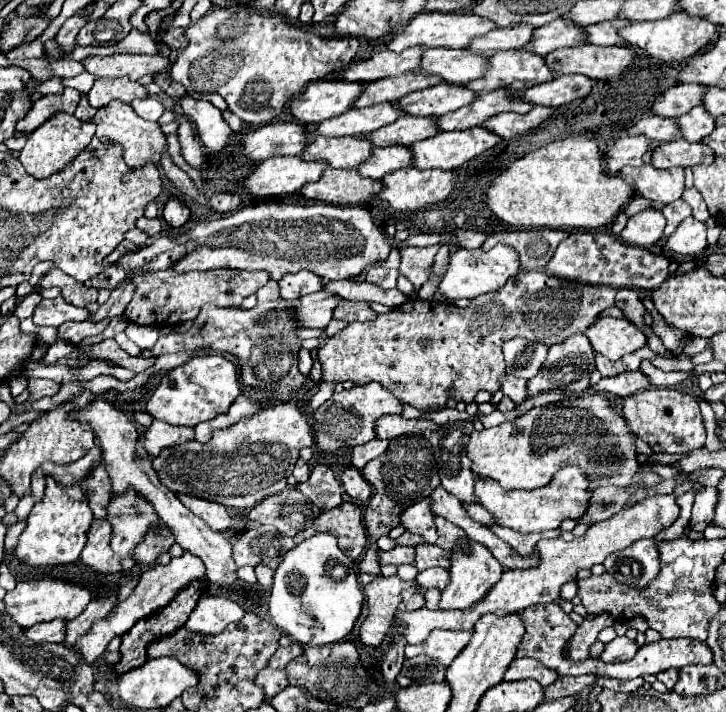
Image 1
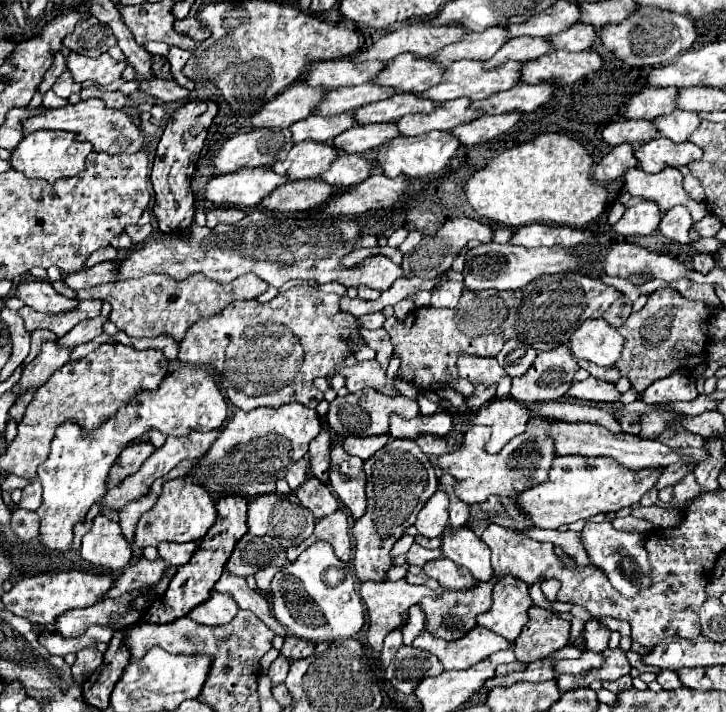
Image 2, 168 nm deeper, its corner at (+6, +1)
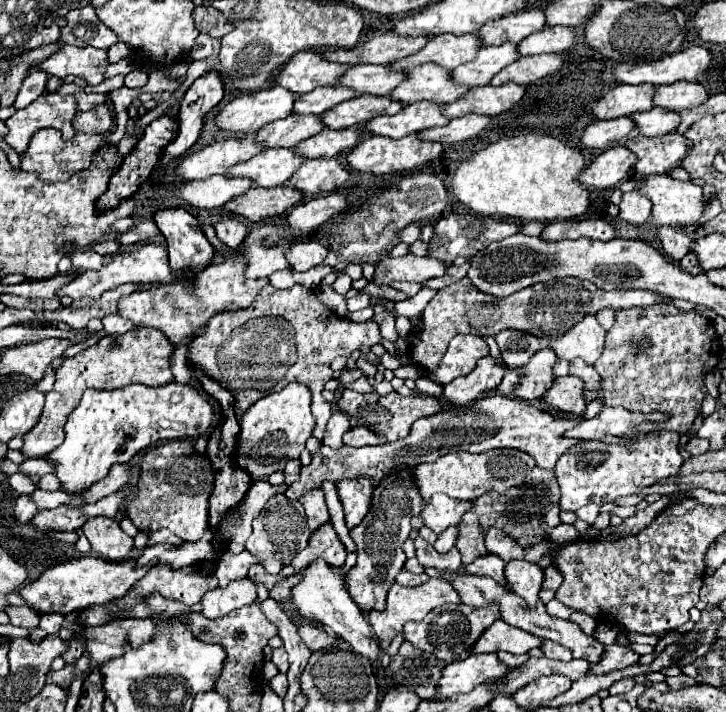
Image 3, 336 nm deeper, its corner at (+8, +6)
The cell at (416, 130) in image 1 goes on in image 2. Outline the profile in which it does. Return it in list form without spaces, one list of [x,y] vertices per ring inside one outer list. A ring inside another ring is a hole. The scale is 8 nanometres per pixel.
[[[395,122],[387,124],[363,124],[357,128],[349,128],[333,140],[333,146],[347,154],[361,154],[367,150],[379,150],[391,138],[397,138],[399,130]]]

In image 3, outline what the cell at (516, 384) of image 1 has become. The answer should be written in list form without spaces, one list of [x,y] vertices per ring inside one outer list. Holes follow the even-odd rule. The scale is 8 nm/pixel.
[[[457,335],[451,339],[449,349],[447,349],[445,357],[441,359],[441,365],[433,373],[427,373],[427,375],[423,369],[421,377],[427,377],[437,385],[447,385],[453,379],[457,379],[459,375],[471,373],[473,367],[477,365],[477,361],[485,355],[489,355],[489,347],[481,337]]]

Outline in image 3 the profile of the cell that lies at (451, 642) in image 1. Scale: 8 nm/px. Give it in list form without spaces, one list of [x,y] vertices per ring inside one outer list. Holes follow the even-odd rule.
[[[495,621],[473,645],[471,653],[497,653],[497,651],[507,651],[513,655],[523,655],[529,653],[535,647],[543,647],[543,641],[507,625],[505,621]]]

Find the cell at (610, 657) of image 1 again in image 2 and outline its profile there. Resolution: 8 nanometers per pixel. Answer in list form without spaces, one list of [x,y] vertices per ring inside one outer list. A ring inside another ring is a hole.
[[[585,650],[581,654],[581,658],[577,658],[577,660],[559,660],[555,664],[555,672],[557,674],[583,674],[583,672],[589,672],[591,668],[603,666],[603,662],[605,662],[605,658],[601,652]]]

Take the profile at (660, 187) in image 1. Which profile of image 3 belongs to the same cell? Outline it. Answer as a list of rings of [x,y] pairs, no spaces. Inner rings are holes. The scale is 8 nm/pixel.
[[[649,175],[643,179],[643,187],[641,193],[645,193],[651,201],[653,201],[653,215],[651,221],[661,227],[661,225],[669,225],[669,227],[677,227],[685,233],[693,233],[697,231],[703,223],[701,223],[701,215],[707,209],[709,201],[703,195],[703,189],[695,183],[683,183],[683,181],[675,181],[669,175]],[[677,209],[677,215],[673,215]]]

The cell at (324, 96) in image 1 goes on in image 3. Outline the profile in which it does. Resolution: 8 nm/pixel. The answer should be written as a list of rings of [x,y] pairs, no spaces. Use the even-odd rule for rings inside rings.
[[[279,85],[255,91],[251,95],[239,95],[219,111],[213,113],[213,123],[221,131],[231,133],[255,133],[265,123],[283,119],[293,109],[293,93]]]

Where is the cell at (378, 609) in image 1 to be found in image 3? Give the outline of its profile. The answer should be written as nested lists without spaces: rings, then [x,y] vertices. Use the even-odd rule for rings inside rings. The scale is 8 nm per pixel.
[[[431,577],[431,579],[429,579],[427,583],[423,583],[421,587],[401,587],[401,585],[395,583],[395,585],[391,587],[389,595],[387,595],[387,609],[381,611],[381,613],[371,611],[371,613],[367,615],[369,625],[373,627],[375,637],[377,637],[379,645],[381,645],[381,649],[383,649],[383,659],[385,659],[385,661],[389,659],[387,647],[389,647],[389,643],[403,631],[403,625],[405,625],[407,621],[421,621],[429,611],[433,611],[433,609],[437,609],[437,607],[441,607],[441,605],[445,605],[445,603],[461,603],[461,599],[459,599],[459,595],[455,593],[453,585],[451,585],[447,579],[443,579],[443,577]]]

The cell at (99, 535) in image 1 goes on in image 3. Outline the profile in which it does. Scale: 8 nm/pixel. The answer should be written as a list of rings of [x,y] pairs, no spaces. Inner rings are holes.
[[[109,517],[89,519],[83,527],[83,533],[89,539],[93,553],[111,561],[125,559],[133,549],[133,539],[119,527],[115,519]]]

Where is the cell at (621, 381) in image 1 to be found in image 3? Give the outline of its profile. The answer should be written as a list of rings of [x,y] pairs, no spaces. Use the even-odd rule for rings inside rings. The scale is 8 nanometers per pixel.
[[[557,377],[553,385],[549,387],[549,393],[545,393],[543,401],[551,405],[553,409],[569,415],[569,417],[581,417],[585,411],[583,401],[583,383],[577,377]]]

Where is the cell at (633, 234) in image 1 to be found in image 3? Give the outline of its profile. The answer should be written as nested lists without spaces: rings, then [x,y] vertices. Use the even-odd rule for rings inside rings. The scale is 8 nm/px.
[[[629,191],[629,193],[623,193],[619,209],[621,209],[619,217],[623,221],[633,223],[633,225],[641,225],[651,215],[651,201],[639,191]]]

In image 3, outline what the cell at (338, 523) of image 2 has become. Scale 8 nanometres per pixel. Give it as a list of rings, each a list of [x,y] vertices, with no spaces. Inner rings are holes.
[[[331,523],[319,527],[311,539],[309,539],[309,545],[293,559],[293,567],[295,571],[303,571],[307,567],[307,561],[313,561],[313,559],[325,559],[327,565],[333,565],[333,567],[343,567],[345,563],[345,547],[341,543],[341,539],[337,537],[335,529]]]

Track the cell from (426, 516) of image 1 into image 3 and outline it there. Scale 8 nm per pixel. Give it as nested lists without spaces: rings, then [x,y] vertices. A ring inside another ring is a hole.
[[[437,493],[423,507],[423,519],[425,519],[425,525],[439,535],[447,527],[459,527],[461,517],[471,507],[473,507],[471,501],[457,501],[457,499],[451,499],[451,497],[445,497],[445,495]]]

